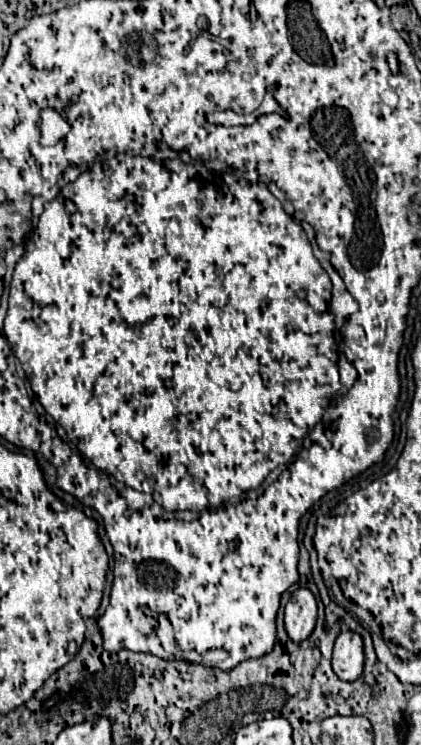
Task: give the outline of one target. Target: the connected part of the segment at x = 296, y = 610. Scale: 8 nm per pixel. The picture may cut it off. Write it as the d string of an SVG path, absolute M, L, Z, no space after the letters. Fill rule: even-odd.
M300 587L292 593L284 611L284 623L286 633L294 643L310 637L316 625L316 599L306 587Z

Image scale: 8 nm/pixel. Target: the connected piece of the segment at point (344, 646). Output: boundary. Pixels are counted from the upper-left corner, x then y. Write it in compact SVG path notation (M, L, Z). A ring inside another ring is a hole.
M342 631L334 643L332 669L342 681L356 681L364 669L362 637L354 631Z

